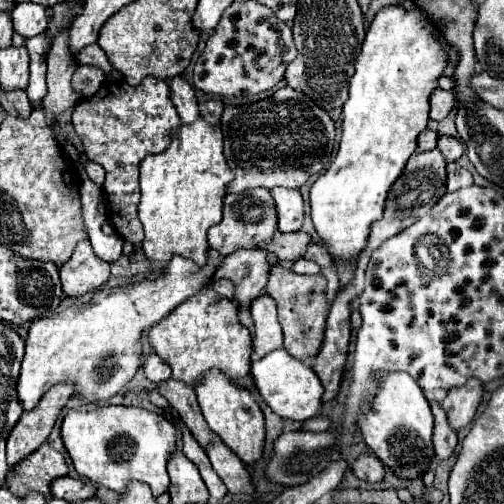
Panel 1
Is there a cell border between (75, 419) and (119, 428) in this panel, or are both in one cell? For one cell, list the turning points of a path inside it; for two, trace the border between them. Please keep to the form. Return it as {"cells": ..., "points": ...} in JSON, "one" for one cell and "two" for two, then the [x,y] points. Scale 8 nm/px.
{"cells":"one","points":[[116,426]]}

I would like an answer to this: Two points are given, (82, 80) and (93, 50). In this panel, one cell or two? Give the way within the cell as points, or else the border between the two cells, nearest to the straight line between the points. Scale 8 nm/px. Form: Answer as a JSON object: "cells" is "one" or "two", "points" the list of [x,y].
{"cells":"two","points":[[79,64],[90,65],[93,67],[97,66],[99,69],[103,70],[103,73],[105,73],[105,75],[108,78]]}

